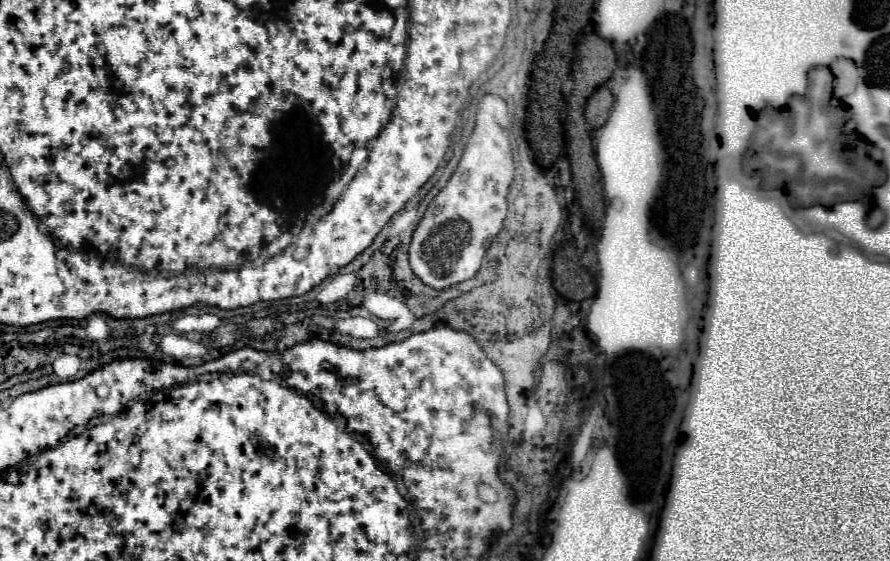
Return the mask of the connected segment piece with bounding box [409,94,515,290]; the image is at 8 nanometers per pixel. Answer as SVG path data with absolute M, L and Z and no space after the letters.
M485 94L477 104L475 128L457 170L447 186L431 200L413 232L409 246L411 270L435 290L445 290L473 278L481 268L483 254L503 226L507 214L507 190L515 174L509 126L511 112L507 102L495 94Z

